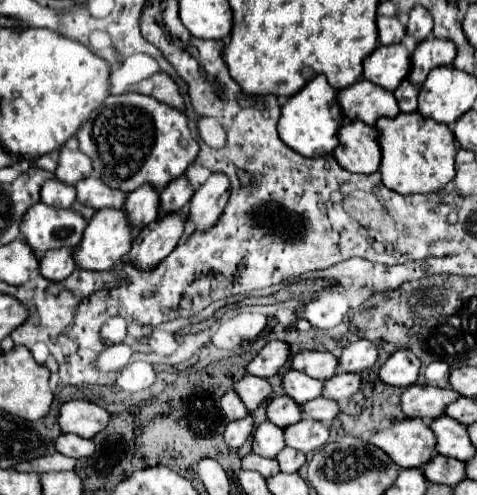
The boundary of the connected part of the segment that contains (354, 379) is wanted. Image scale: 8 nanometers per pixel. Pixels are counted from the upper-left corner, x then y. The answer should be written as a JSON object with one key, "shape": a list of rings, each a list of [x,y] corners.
{"shape":[[[335,374],[333,378],[325,380],[323,396],[329,400],[347,400],[351,398],[361,386],[361,378],[357,374]]]}

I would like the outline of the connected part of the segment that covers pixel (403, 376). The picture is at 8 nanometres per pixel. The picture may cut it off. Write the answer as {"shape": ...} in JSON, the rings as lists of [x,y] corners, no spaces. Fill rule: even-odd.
{"shape":[[[397,350],[379,368],[379,380],[389,386],[407,388],[409,384],[413,384],[417,380],[419,366],[421,366],[421,362],[411,350]]]}

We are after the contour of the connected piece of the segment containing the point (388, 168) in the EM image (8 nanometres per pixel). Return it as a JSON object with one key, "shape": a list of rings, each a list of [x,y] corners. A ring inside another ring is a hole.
{"shape":[[[409,112],[395,118],[385,116],[375,124],[375,128],[381,132],[381,176],[387,188],[401,194],[429,194],[441,190],[455,178],[457,142],[453,130],[447,124],[423,118],[419,112]]]}

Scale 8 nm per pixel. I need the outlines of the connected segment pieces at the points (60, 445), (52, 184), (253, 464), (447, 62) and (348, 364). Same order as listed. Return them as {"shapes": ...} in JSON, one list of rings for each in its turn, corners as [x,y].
{"shapes":[[[[73,434],[57,436],[55,438],[55,448],[63,456],[71,456],[71,458],[83,458],[83,456],[93,454],[93,442],[81,438],[81,436],[73,436]]],[[[49,180],[41,188],[41,202],[53,208],[69,208],[77,200],[77,190],[61,180]]],[[[247,454],[241,458],[241,468],[243,470],[255,470],[259,472],[263,478],[269,478],[269,476],[275,476],[279,472],[277,468],[277,460],[271,460],[271,458],[263,458],[263,456],[257,456],[257,454]]],[[[429,36],[421,40],[413,52],[413,68],[409,80],[415,84],[423,84],[427,74],[437,66],[451,66],[457,56],[457,48],[453,42],[437,36]]],[[[359,340],[343,348],[339,356],[339,372],[363,372],[377,360],[377,346],[369,340]]]]}

